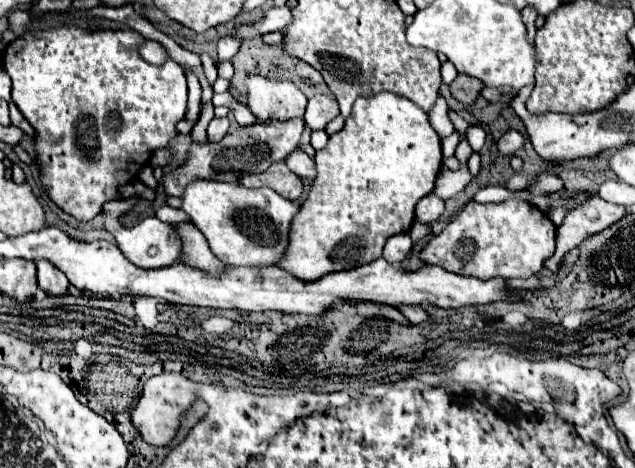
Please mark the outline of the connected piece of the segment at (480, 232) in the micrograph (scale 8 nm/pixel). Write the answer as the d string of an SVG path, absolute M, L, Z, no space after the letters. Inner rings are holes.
M515 197L515 199L507 199L501 203L487 203L487 205L469 201L465 209L441 231L441 235L433 237L425 245L425 249L421 251L421 259L427 265L439 265L439 267L447 265L445 267L447 271L459 275L471 275L477 279L495 279L495 277L511 279L511 277L535 275L539 269L543 269L545 259L549 259L553 251L555 251L555 225L541 209Z

